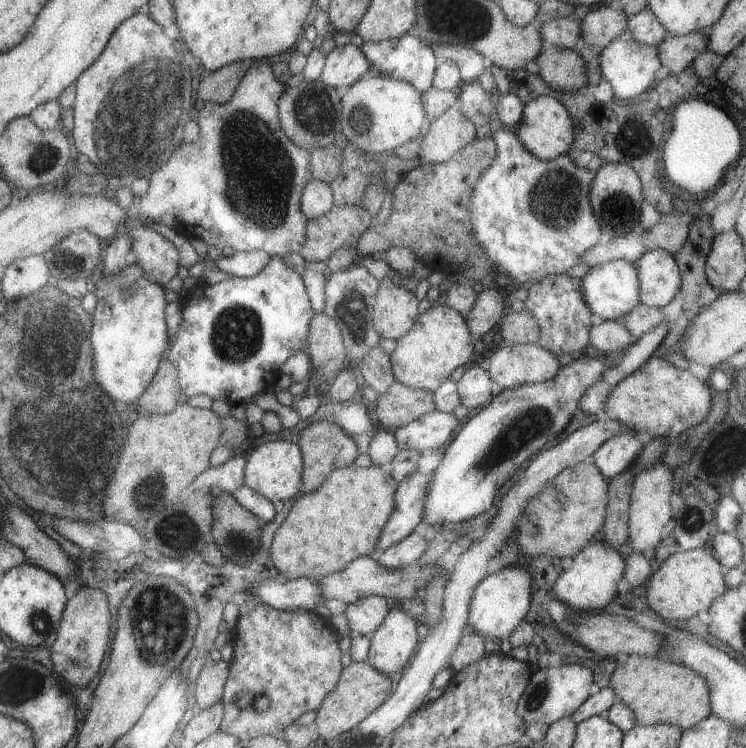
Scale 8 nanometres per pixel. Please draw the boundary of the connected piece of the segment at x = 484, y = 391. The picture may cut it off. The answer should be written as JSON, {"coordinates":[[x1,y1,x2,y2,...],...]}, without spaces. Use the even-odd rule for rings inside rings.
{"coordinates":[[480,365,467,367,457,383,457,391,462,405,471,411,485,407,492,399,492,383,489,372]]}

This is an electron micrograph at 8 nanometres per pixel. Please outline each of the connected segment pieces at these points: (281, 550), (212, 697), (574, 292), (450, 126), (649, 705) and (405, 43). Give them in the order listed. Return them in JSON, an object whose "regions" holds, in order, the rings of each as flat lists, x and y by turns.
{"regions":[[[376,464,370,467,350,465,346,468,334,469,326,480,323,480,320,488,316,488,312,494,296,497,300,502,298,500,294,502,284,524,273,536,271,559,277,571,289,580,306,577,316,581,346,568,357,558,370,556,376,548,384,525,394,512,395,492,398,485,390,474,386,474,384,468]],[[228,661,208,662,202,667,199,675,195,678,195,701,198,709,204,710,221,702,223,688,229,675]],[[566,273,545,276,528,286,528,298,525,306,527,311,536,317,541,328,538,346,544,347,557,357,564,352,578,355,590,350,589,332,592,326,591,310,588,308,583,294,581,293,581,278,571,277]],[[456,104,450,106,444,114,427,124,424,133,415,141,420,147,418,156,421,162,430,164,447,161,453,154,477,138,476,129,477,126,460,112]],[[628,655,626,662,617,663,610,676,609,687,614,690,618,700,632,709,638,725,666,723,679,726,684,732,695,727,711,714,709,690,702,676,682,663,664,660,660,657]],[[406,33,397,39,364,41,360,43,361,52,368,61,368,71,370,71,371,75,389,76,393,79,409,82,421,93,432,87,437,69,436,54,432,46,424,42,420,37]]]}

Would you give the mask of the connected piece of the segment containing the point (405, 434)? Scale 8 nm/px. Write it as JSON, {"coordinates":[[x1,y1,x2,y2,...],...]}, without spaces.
{"coordinates":[[434,410,398,427,394,438,399,450,412,449,422,453,423,450,435,450,450,442,456,426,458,419,452,413]]}

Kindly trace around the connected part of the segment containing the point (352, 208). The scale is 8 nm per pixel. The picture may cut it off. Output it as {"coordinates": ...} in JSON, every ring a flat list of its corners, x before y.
{"coordinates":[[334,205,326,214,307,219,305,241,300,254,306,261,320,262,328,260,339,248,356,249,360,235,371,226,372,217,366,208,360,205]]}

